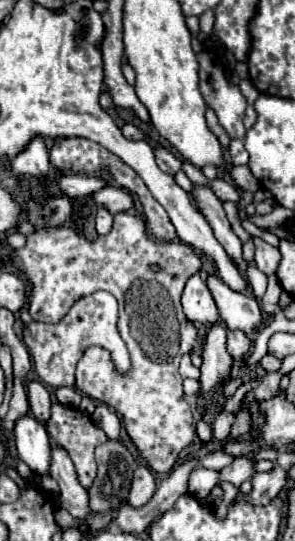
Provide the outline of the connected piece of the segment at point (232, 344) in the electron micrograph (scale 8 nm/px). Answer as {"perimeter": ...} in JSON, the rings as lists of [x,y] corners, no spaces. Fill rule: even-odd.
{"perimeter":[[[229,331],[227,335],[227,351],[233,359],[241,359],[251,349],[251,339],[243,331]]]}

